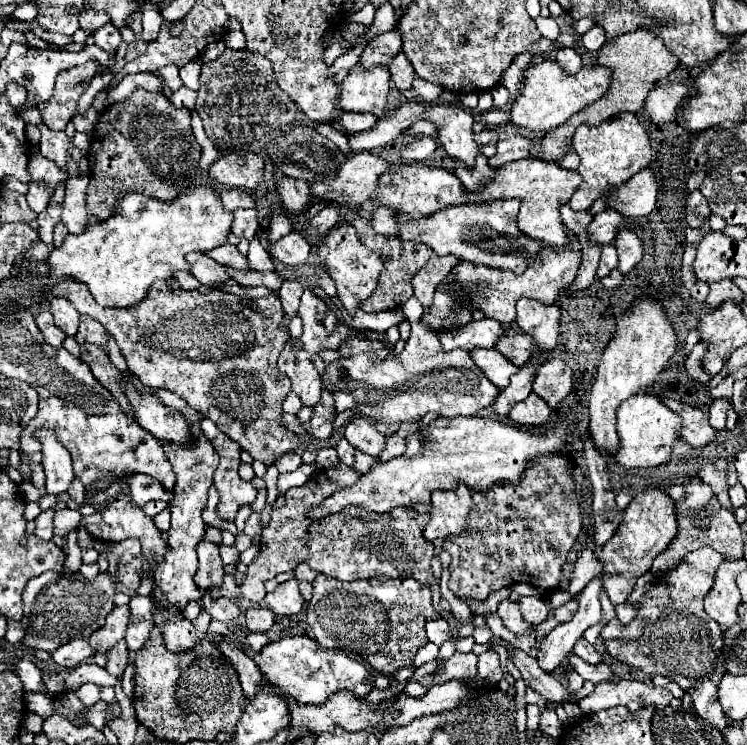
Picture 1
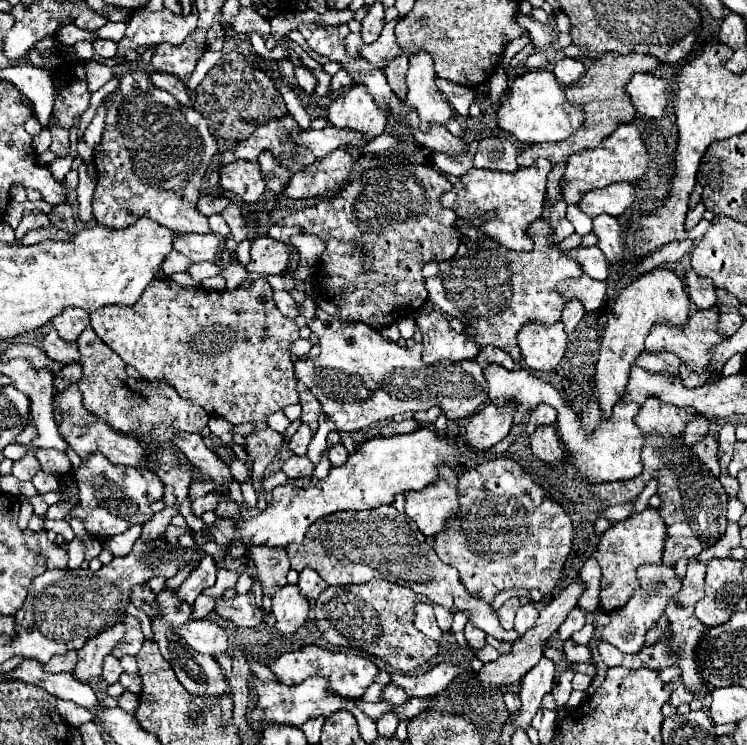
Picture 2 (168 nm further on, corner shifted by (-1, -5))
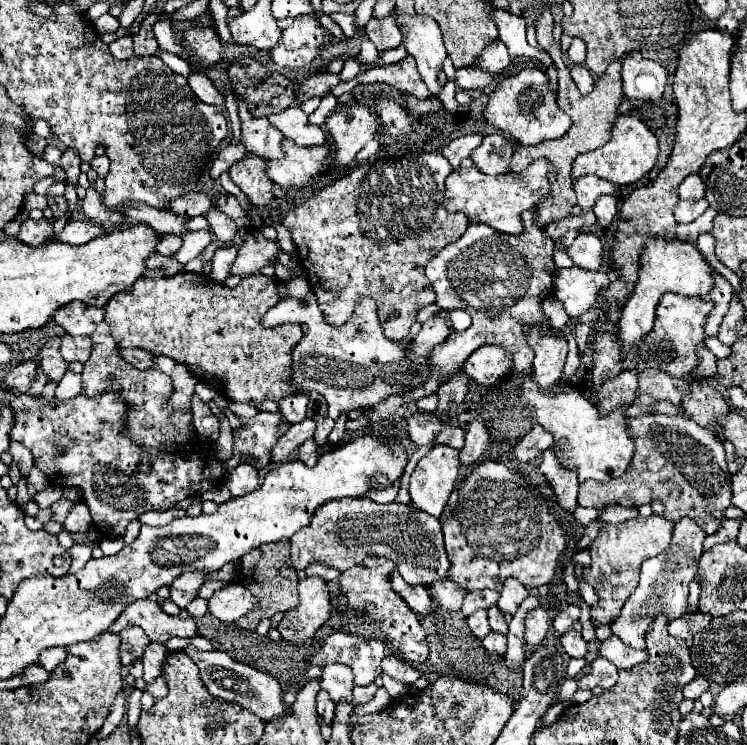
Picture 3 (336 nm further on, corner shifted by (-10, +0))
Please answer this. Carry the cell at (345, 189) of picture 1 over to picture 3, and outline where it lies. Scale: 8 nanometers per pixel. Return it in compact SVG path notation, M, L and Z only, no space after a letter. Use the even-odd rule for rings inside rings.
M288 138L282 140L282 150L284 156L280 160L266 160L268 178L280 186L304 186L324 168L330 156L328 146L302 148Z

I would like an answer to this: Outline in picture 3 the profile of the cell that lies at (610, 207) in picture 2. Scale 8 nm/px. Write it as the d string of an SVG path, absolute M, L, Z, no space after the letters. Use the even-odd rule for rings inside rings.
M586 174L586 176L580 176L578 180L574 180L572 190L576 192L576 204L580 208L592 208L592 204L596 202L598 196L602 196L602 194L612 194L614 196L618 186L608 184L608 180L602 180L598 176Z

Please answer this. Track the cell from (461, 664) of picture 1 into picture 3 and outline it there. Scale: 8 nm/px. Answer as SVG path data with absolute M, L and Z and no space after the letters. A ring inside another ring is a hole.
M386 656L382 662L382 670L388 672L392 678L396 678L402 684L412 684L420 676L420 672L416 672L408 662L396 656Z

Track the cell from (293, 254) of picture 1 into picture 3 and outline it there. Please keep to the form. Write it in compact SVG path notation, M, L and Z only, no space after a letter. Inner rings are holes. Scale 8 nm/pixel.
M260 232L248 236L244 244L238 248L236 260L230 266L230 274L248 276L260 272L262 266L272 264L270 260L278 258L278 242L266 240Z

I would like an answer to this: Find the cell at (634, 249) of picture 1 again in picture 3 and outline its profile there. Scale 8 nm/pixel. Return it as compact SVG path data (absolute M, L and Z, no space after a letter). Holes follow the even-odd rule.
M600 196L598 200L596 200L596 204L594 204L594 214L596 214L596 218L598 218L598 224L602 226L602 228L610 228L612 226L612 220L614 220L614 216L616 216L616 198L614 196Z

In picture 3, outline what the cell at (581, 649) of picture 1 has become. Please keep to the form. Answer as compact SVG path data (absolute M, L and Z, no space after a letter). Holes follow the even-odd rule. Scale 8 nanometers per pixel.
M572 628L560 636L560 644L566 650L566 654L572 656L572 658L584 658L586 652L588 652L582 634L576 632L576 630L572 630Z

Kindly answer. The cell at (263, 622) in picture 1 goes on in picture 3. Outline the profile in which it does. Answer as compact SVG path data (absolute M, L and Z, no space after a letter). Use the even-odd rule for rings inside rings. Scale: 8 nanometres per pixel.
M238 582L216 590L208 600L208 612L222 622L234 622L256 606L256 598Z

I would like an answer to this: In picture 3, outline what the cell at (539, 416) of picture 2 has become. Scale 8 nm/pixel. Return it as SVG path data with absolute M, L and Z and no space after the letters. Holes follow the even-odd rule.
M534 426L512 450L518 462L530 462L534 460L540 452L548 450L552 444L552 436L548 436L540 426Z

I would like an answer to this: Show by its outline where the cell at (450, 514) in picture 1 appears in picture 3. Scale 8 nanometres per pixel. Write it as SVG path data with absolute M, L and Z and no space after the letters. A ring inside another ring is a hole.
M444 444L432 446L410 476L410 498L416 508L440 518L458 478L458 450Z

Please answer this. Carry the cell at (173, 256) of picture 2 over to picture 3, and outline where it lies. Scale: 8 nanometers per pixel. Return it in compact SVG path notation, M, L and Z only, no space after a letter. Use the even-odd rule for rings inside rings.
M168 234L168 236L160 236L160 244L158 244L156 248L158 248L158 252L160 252L162 256L172 258L172 256L178 252L180 246L182 246L182 238L178 238L178 236L174 236L174 234Z

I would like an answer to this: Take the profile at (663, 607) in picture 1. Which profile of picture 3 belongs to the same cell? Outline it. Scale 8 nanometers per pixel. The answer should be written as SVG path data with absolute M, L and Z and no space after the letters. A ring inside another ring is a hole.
M610 636L608 640L604 640L604 642L600 644L598 652L600 652L602 658L610 660L616 668L626 668L626 670L632 668L632 666L636 666L636 664L640 664L640 662L644 662L644 660L648 658L648 654L646 654L644 650L628 648L628 646L624 646L622 640L616 638L616 636Z

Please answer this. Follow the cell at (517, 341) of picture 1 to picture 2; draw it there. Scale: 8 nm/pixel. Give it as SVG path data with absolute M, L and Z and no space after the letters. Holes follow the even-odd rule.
M483 347L481 351L479 351L479 355L475 357L475 361L485 369L487 367L487 363L497 363L497 365L503 365L503 367L507 367L507 369L515 369L515 361L513 361L513 357L507 353L507 351L503 351L503 349L499 349L499 347Z

